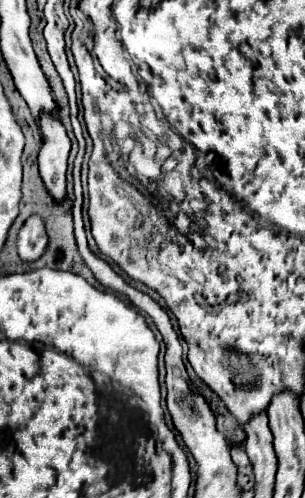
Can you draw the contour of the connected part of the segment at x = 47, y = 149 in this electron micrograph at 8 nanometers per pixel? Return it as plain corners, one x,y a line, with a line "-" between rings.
56,106
48,116
40,116
40,130
42,130
42,148
38,154
40,176
44,186
54,196
54,200
64,200
66,196
66,166
70,154
70,138
66,128
58,116
60,108

